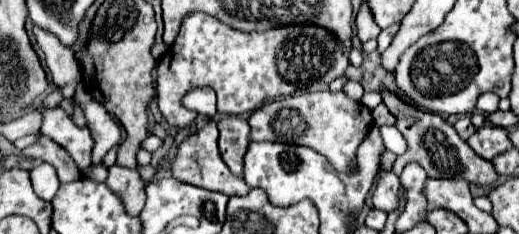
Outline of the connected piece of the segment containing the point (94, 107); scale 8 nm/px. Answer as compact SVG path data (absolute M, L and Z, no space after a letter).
M84 82L78 84L76 88L76 94L74 94L74 102L76 106L80 106L86 114L86 120L88 120L88 128L92 132L92 138L96 140L96 146L94 146L94 164L100 164L104 154L120 144L120 128L118 124L114 122L112 116L108 116L106 108L86 90Z

